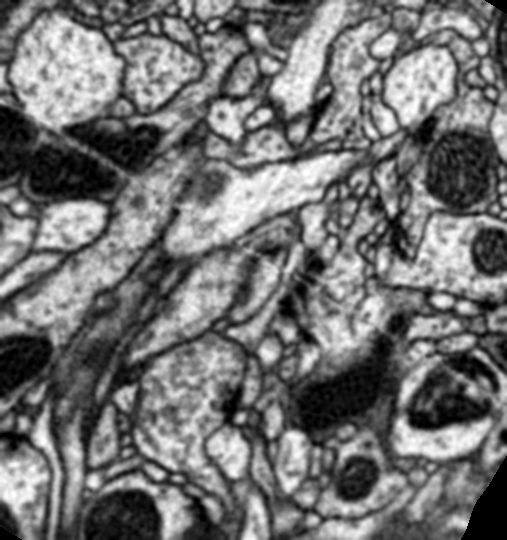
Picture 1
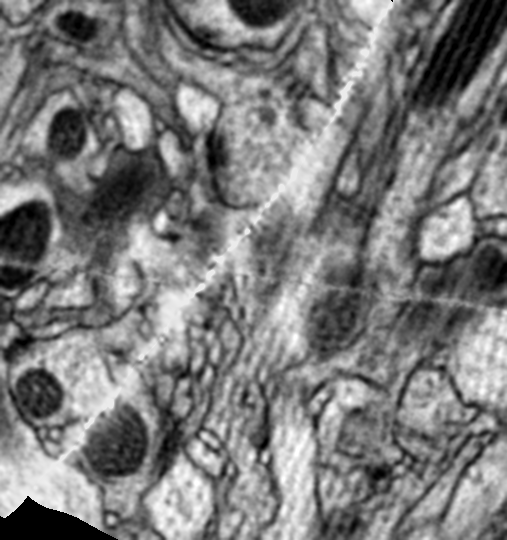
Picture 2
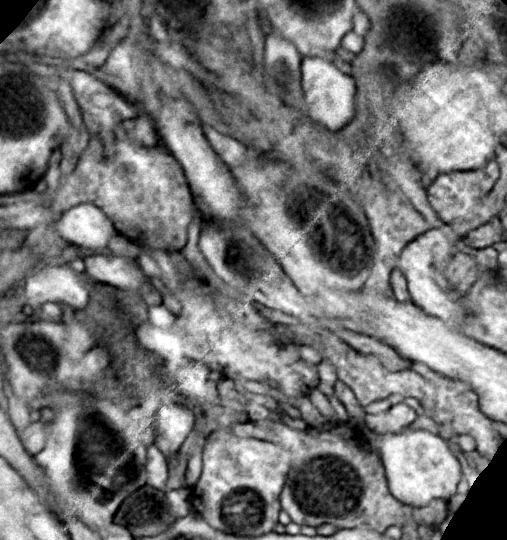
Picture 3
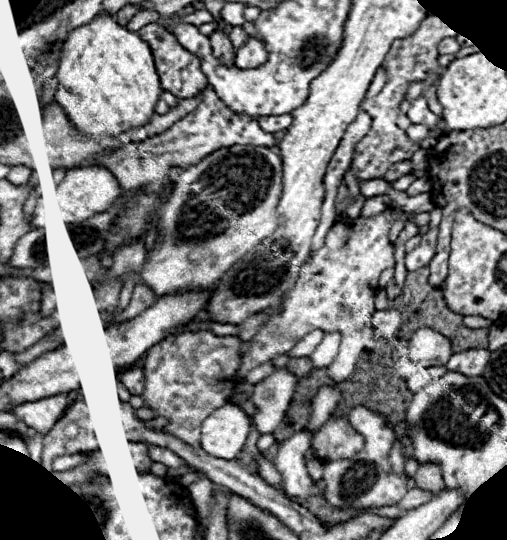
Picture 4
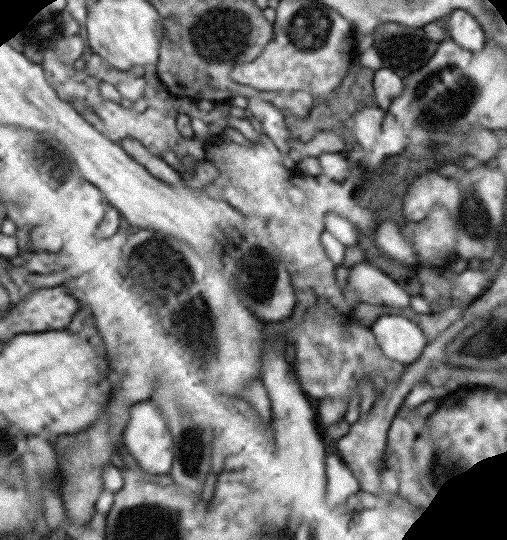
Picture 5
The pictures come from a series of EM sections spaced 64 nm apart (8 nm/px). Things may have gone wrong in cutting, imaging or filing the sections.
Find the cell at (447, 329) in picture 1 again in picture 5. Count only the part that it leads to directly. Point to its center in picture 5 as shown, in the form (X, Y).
(367, 128)

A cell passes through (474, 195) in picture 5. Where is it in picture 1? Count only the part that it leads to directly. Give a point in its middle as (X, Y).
(365, 480)

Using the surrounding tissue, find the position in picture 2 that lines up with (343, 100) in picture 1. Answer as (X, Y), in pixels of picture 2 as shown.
(246, 454)

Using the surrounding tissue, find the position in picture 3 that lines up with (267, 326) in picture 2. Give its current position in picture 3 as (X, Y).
(312, 297)

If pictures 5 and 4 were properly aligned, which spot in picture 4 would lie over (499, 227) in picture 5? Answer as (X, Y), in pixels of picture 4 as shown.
(358, 502)

